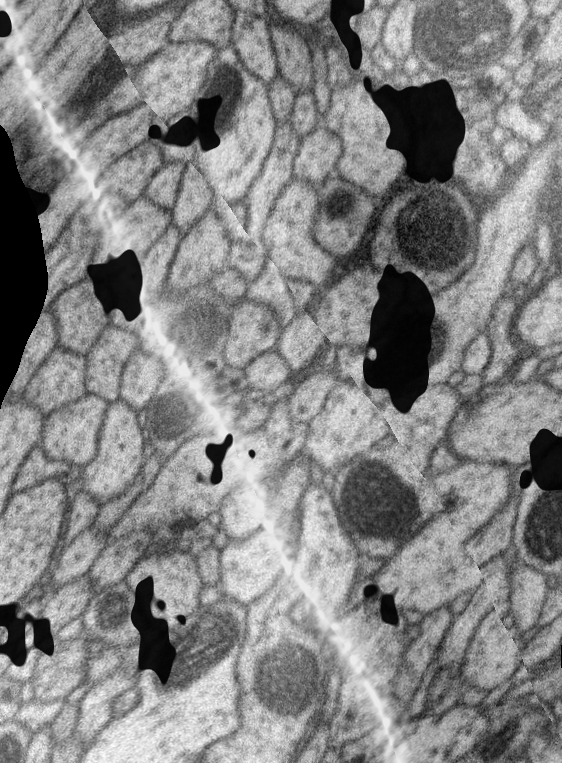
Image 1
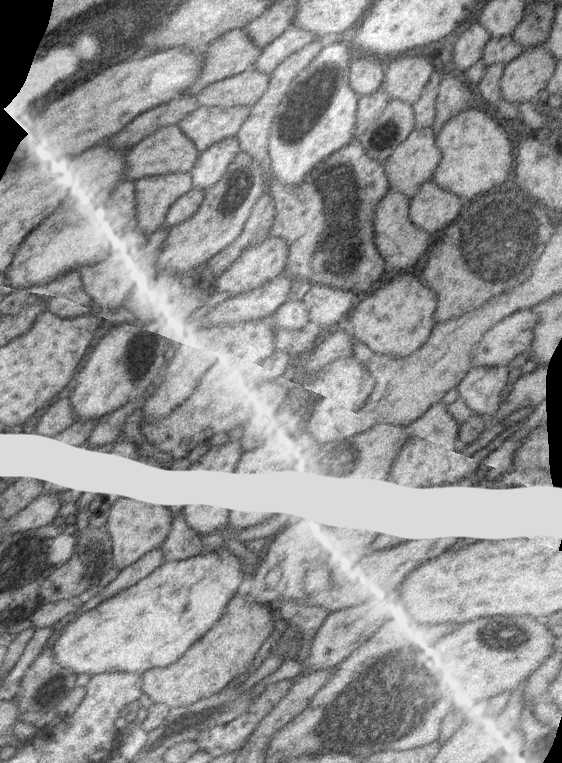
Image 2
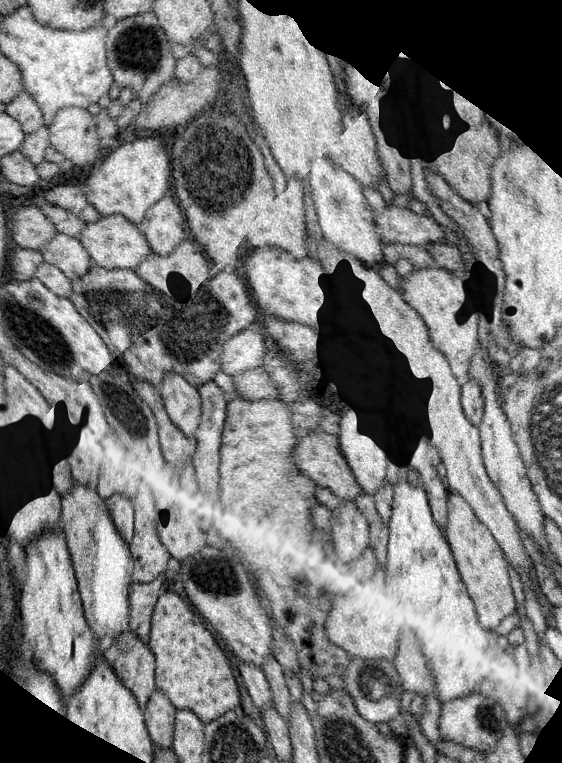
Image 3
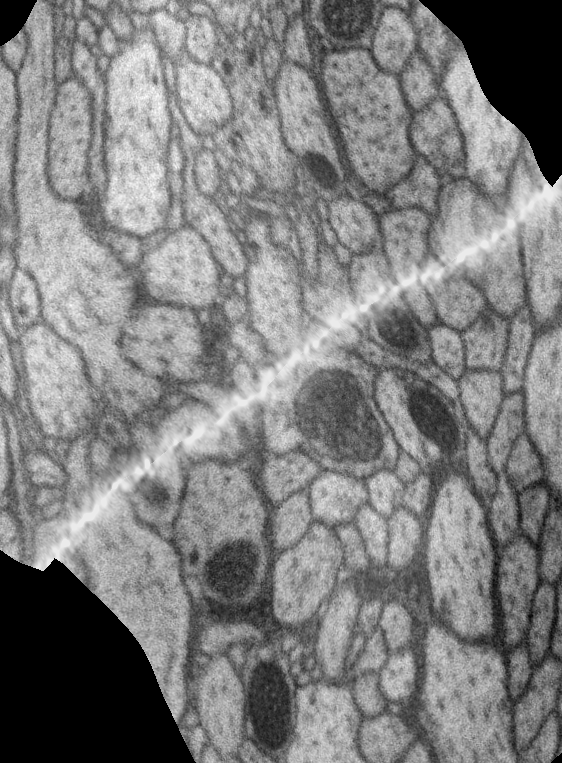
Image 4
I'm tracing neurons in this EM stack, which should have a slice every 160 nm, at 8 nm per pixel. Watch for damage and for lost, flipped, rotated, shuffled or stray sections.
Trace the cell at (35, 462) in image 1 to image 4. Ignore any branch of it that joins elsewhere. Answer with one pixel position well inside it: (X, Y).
(418, 188)

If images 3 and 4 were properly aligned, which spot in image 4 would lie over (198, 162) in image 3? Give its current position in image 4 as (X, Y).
(257, 574)

